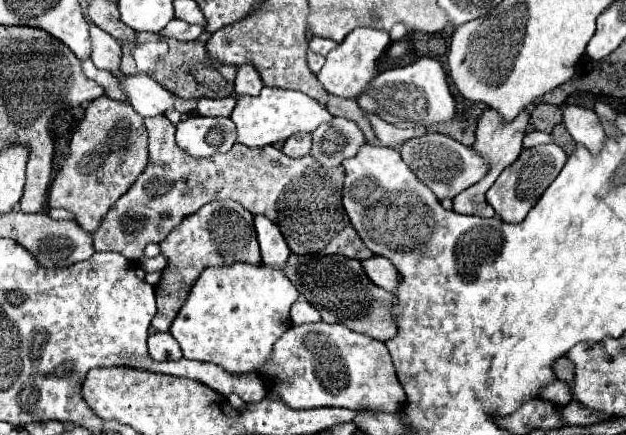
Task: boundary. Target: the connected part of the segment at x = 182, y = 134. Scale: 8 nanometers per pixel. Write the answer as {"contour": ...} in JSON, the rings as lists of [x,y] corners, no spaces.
{"contour":[[[191,115],[177,125],[177,145],[193,157],[227,153],[235,141],[237,129],[229,117]]]}

